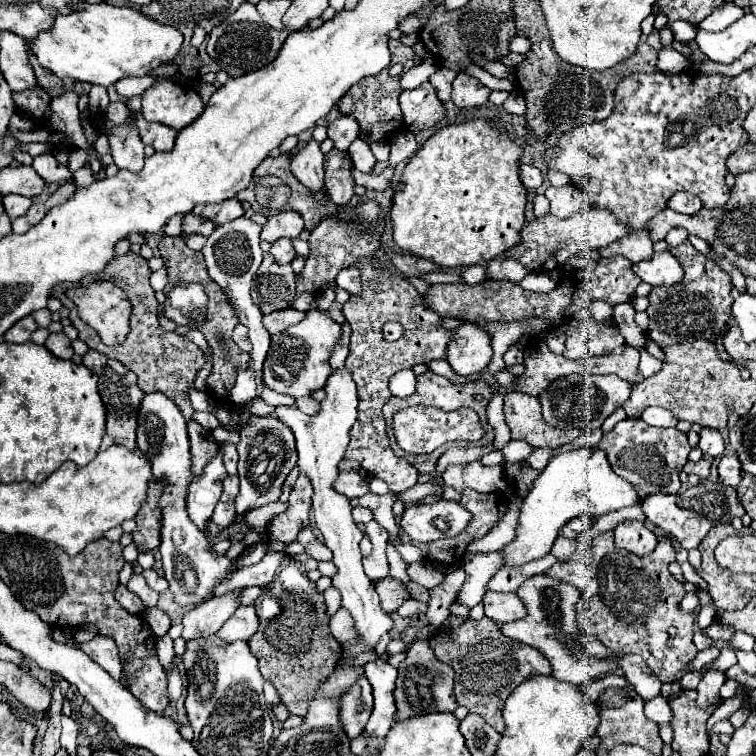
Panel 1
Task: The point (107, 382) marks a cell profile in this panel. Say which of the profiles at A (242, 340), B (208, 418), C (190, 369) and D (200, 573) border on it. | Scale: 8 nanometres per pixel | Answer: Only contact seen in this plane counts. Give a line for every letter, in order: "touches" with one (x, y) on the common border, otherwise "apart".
A: apart
B: apart
C: touches (124, 365)
D: touches (137, 423)

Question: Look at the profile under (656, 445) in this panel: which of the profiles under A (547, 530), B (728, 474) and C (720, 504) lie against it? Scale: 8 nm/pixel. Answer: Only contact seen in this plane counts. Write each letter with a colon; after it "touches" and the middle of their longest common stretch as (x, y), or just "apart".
A: touches (618, 474)
B: apart
C: touches (660, 493)

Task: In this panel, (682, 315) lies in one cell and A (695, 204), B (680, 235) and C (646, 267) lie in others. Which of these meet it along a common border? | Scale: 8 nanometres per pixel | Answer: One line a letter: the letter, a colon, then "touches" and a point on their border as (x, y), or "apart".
A: apart
B: touches (678, 244)
C: touches (679, 264)

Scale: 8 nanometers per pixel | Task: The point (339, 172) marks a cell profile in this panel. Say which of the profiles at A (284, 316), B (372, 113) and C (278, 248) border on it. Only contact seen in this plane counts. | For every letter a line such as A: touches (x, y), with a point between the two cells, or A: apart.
A: apart
B: apart
C: apart

